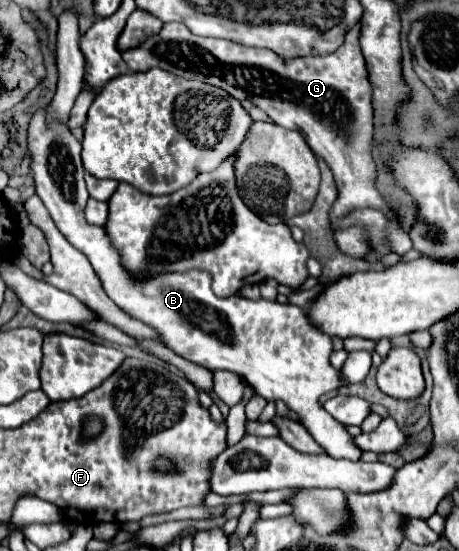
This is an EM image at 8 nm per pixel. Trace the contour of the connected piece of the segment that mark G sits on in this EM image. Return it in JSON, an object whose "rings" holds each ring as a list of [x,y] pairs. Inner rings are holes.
{"rings":[[[168,22],[156,36],[148,38],[138,48],[126,50],[122,58],[132,72],[148,72],[150,68],[158,66],[180,78],[208,82],[228,90],[228,94],[240,102],[242,96],[246,96],[278,126],[286,130],[298,130],[314,154],[322,156],[334,172],[338,198],[328,212],[330,222],[348,216],[352,210],[380,210],[386,216],[386,244],[390,252],[404,254],[412,248],[410,236],[400,228],[390,206],[376,188],[378,170],[370,154],[372,96],[364,56],[358,46],[358,34],[360,26],[354,26],[346,34],[344,44],[328,56],[288,60],[266,48],[248,48],[232,40],[196,36],[184,24]]]}

